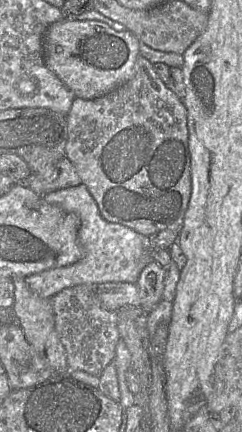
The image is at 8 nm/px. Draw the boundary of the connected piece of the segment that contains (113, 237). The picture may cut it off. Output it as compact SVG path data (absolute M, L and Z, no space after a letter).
M84 184L51 192L43 198L47 203L79 217L78 238L83 257L72 265L48 269L26 277L29 289L41 298L51 299L61 290L76 285L115 282L136 284L142 270L154 261L150 256L148 239L124 225L106 221Z

